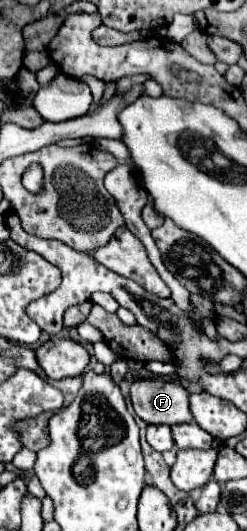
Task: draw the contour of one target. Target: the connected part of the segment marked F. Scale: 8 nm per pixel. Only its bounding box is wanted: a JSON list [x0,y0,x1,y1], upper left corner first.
[131,378,193,424]

